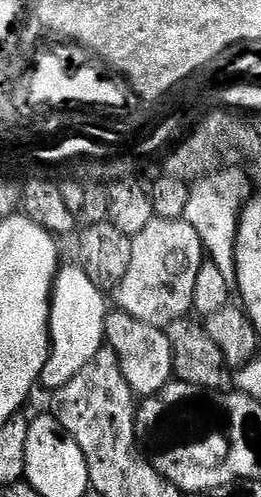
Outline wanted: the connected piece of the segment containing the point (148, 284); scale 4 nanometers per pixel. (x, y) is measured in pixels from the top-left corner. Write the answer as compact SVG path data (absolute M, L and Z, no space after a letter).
M177 215L158 216L151 223L147 223L143 231L139 231L131 238L131 267L127 267L127 275L123 275L115 290L116 308L120 312L158 327L168 327L171 323L190 316L195 295L195 279L199 276L199 267L206 264L207 254L197 225L181 220L185 219Z

